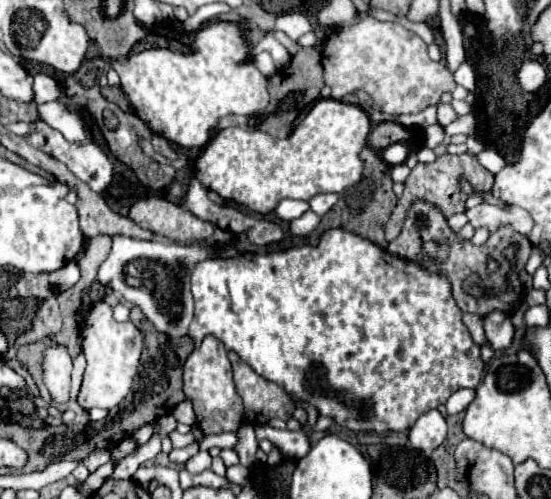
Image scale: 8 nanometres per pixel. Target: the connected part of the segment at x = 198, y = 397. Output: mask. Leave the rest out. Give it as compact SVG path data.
M209 336L203 340L201 346L197 346L191 356L187 358L183 366L183 390L185 396L191 398L195 414L197 414L197 426L203 430L203 434L223 434L223 432L237 432L243 424L243 402L235 390L233 384L233 370L231 362L227 358L225 346Z

